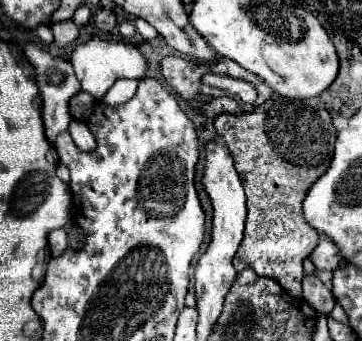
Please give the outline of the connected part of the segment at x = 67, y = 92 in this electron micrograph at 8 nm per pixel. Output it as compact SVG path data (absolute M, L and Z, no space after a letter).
M27 43L23 47L27 61L33 65L35 69L35 79L43 97L43 121L45 121L45 131L47 131L47 139L51 143L55 143L55 137L59 133L63 133L69 123L71 123L71 115L69 115L69 99L81 91L81 85L75 77L73 65L61 57L53 57L49 51L45 51L43 47L35 45L35 43Z

